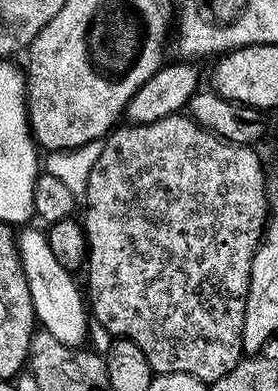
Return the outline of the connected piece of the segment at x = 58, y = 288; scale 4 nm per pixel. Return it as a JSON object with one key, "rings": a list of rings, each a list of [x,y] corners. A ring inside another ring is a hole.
{"rings":[[[21,230],[18,235],[20,260],[26,277],[26,285],[30,289],[30,301],[34,305],[36,322],[50,337],[62,341],[62,345],[77,349],[85,346],[84,338],[88,335],[90,311],[86,306],[85,296],[76,288],[73,272],[67,271],[54,257],[48,244],[47,234],[41,231]]]}

